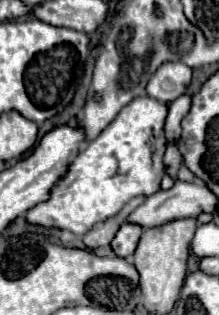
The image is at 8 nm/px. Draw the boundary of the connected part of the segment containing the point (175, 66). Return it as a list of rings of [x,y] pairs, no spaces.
[[[164,62],[150,78],[146,92],[150,98],[168,104],[186,92],[190,78],[192,78],[192,70],[182,62]]]

